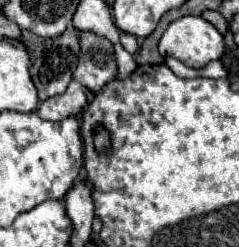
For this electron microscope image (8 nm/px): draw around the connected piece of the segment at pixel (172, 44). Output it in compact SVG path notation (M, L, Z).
M181 17L173 21L159 41L159 53L201 69L223 55L223 35L203 17Z

